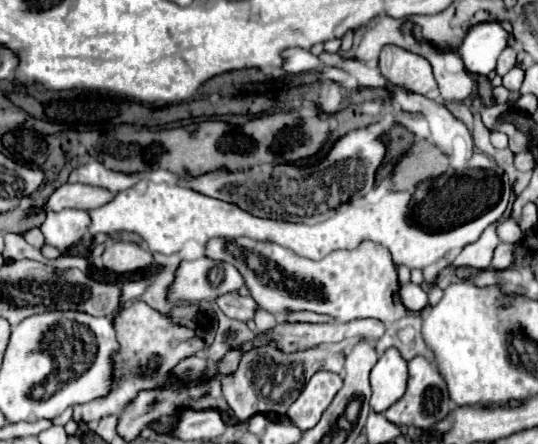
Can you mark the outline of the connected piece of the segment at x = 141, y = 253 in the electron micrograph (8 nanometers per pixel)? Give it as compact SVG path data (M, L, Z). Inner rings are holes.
M118 241L106 247L104 255L104 267L116 273L128 273L136 269L144 269L152 263L152 253L140 249L134 243L128 241Z

